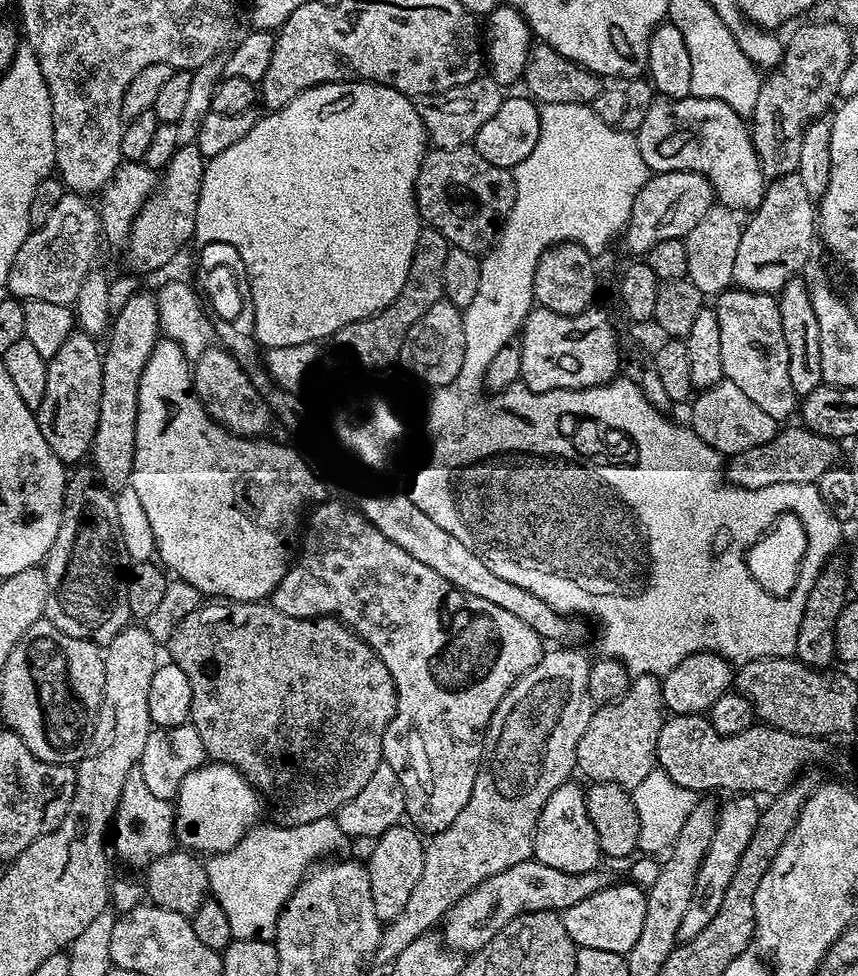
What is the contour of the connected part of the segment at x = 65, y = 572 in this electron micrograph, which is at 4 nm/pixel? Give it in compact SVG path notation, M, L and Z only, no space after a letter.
M80 466L73 472L76 473L73 476L71 473L66 480L58 538L54 538L54 546L48 551L48 558L42 565L44 573L48 575L44 616L51 624L58 626L62 634L70 634L70 638L92 640L95 644L106 646L122 629L129 627L133 619L126 579L126 569L130 561L123 548L118 513L115 510L115 495L96 479L95 471L91 467Z

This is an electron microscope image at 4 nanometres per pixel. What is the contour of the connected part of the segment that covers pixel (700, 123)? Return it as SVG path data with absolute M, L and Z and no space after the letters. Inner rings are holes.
M693 95L681 100L654 102L650 110L646 110L646 118L642 118L642 126L634 135L638 142L638 150L642 150L642 158L653 173L697 172L707 176L712 183L715 199L725 208L754 210L762 202L766 181L762 174L762 166L758 162L758 154L752 145L749 125L745 117L732 109L728 102Z

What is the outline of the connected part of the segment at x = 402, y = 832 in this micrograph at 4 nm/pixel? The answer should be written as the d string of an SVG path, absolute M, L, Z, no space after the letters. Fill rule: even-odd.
M401 822L375 837L372 853L366 859L366 867L370 874L370 894L374 898L374 914L378 914L381 922L395 918L410 902L410 894L414 894L414 886L418 886L418 878L422 878L424 869L425 841L415 827Z

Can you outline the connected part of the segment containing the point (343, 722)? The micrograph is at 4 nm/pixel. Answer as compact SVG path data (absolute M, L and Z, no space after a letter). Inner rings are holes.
M241 600L208 602L199 608L195 608L193 612L186 614L186 618L182 618L182 622L178 622L174 634L167 642L166 651L172 655L169 656L171 663L176 664L178 670L182 670L182 674L186 674L186 678L190 678L190 694L192 695L190 698L190 710L192 711L190 723L194 726L194 730L198 730L198 738L202 738L205 757L207 757L209 761L218 764L228 764L232 768L238 769L238 771L251 782L252 787L255 788L257 792L263 794L267 799L269 796L269 798L276 803L276 812L280 815L278 820L281 825L295 826L332 816L346 802L350 802L350 798L354 798L354 794L358 794L362 790L362 786L366 786L366 782L370 782L370 774L374 774L374 770L378 770L378 766L382 763L384 759L384 731L388 729L396 713L396 687L394 686L394 678L390 674L390 670L386 670L386 662L382 662L382 658L378 658L378 654L375 650L373 650L357 632L353 632L348 625L336 619L336 617L318 616L314 620L299 620L298 618L290 618L290 614L282 614L282 610L274 610L271 603L268 602L242 602Z

